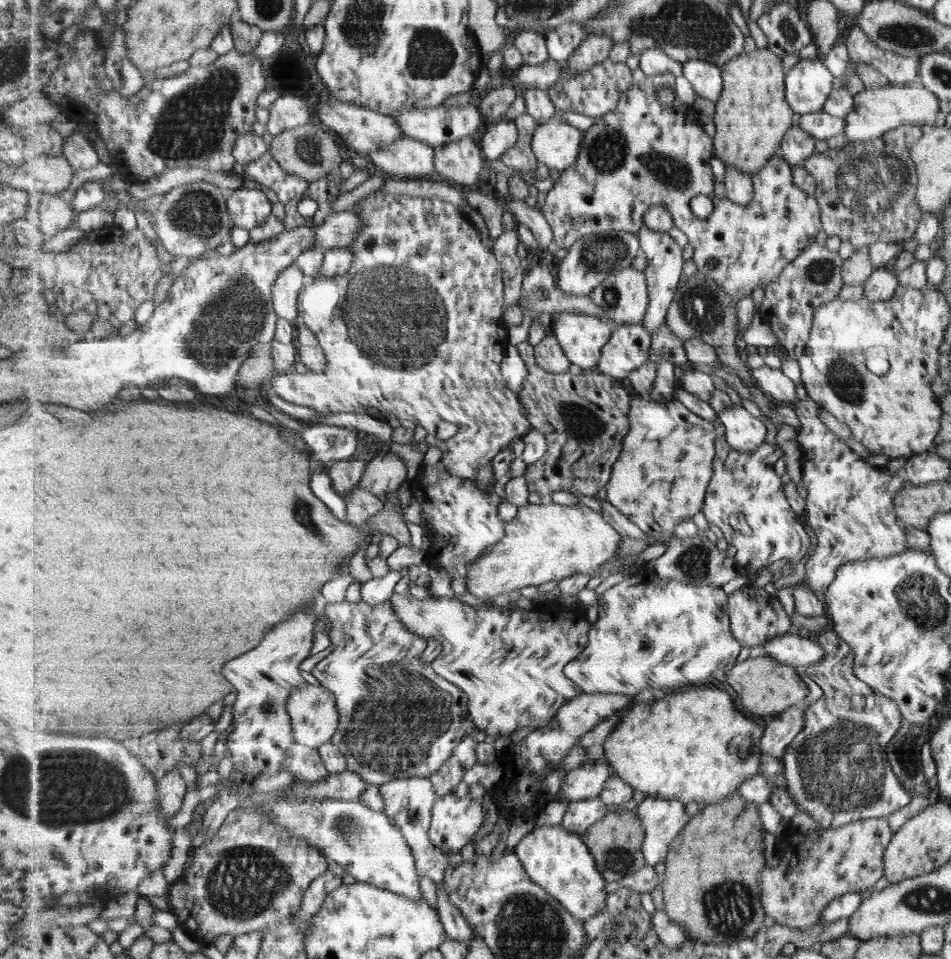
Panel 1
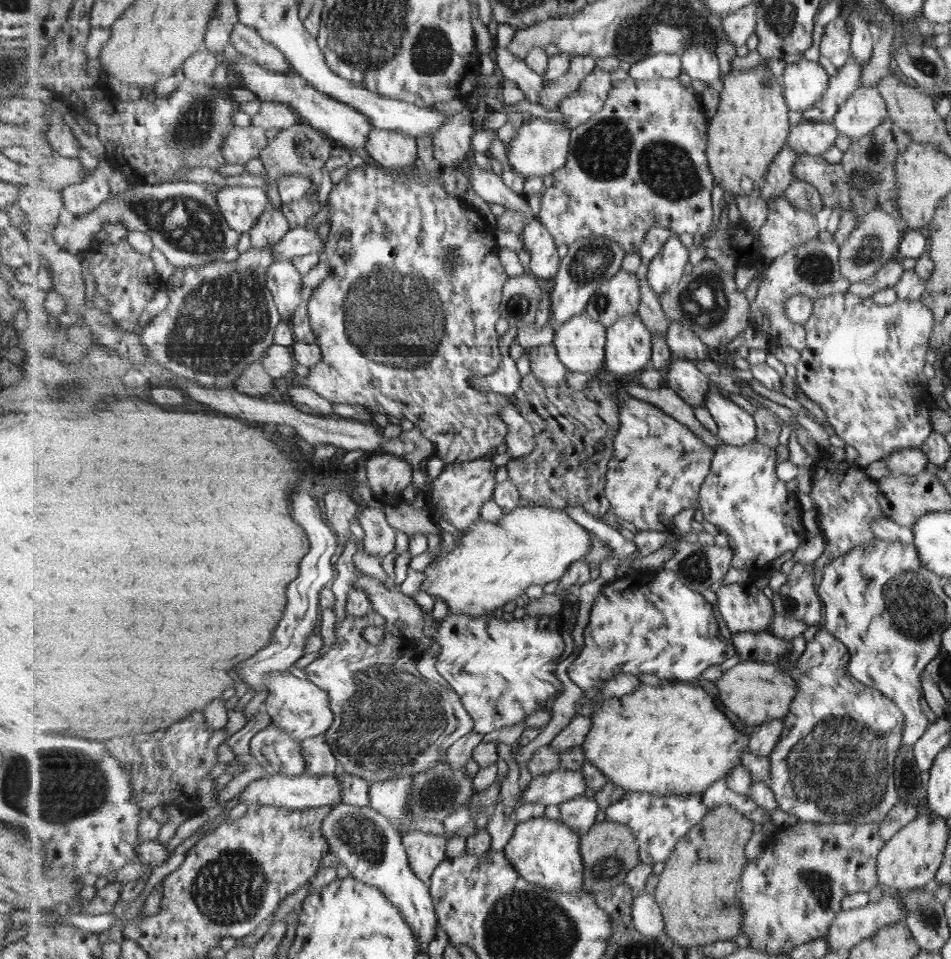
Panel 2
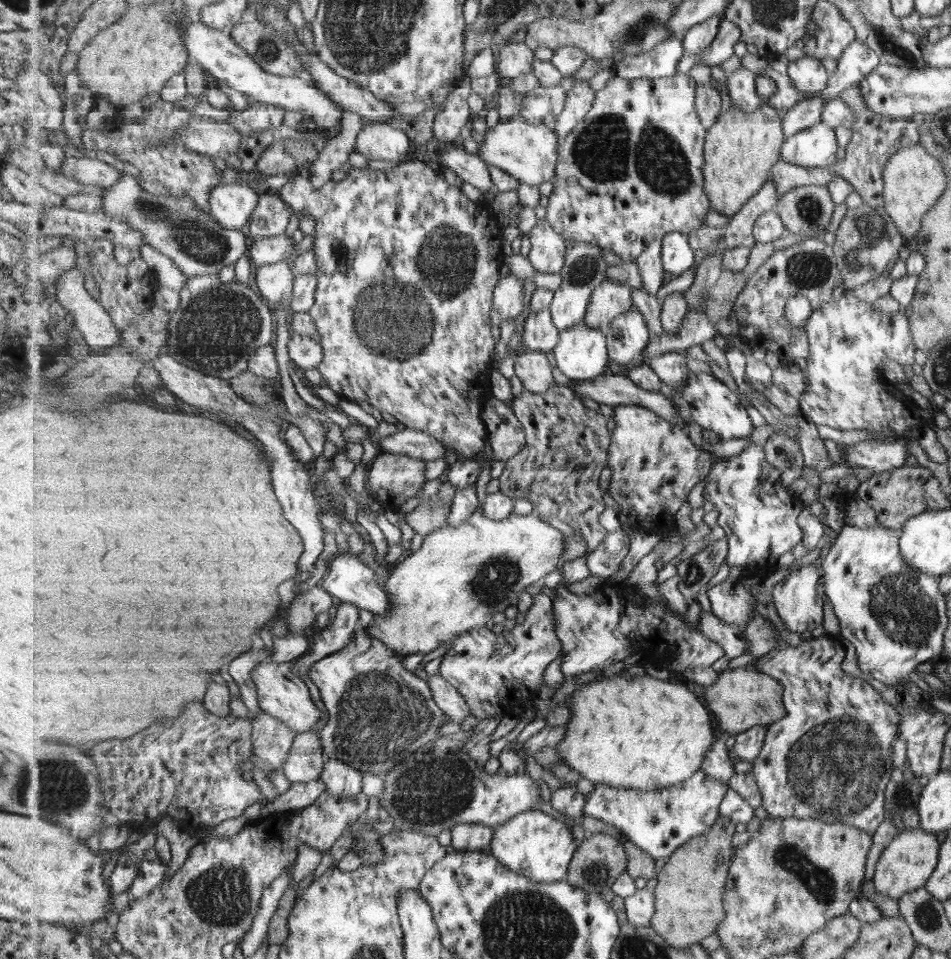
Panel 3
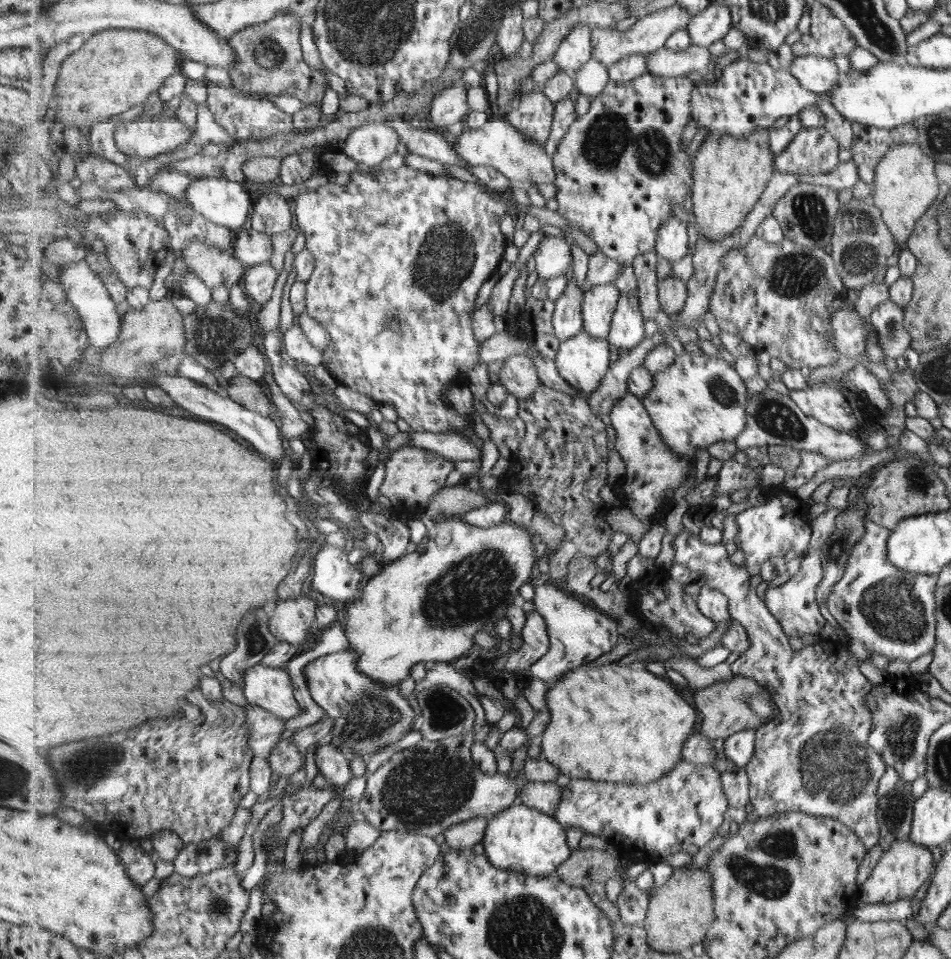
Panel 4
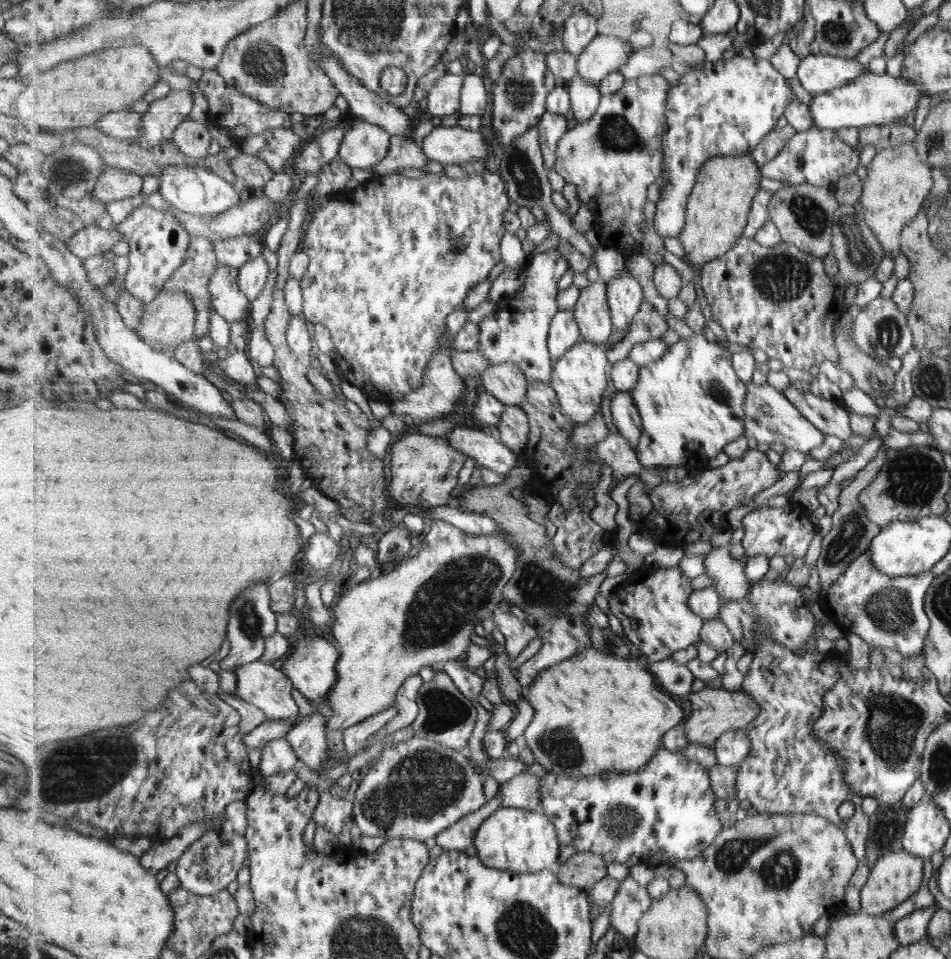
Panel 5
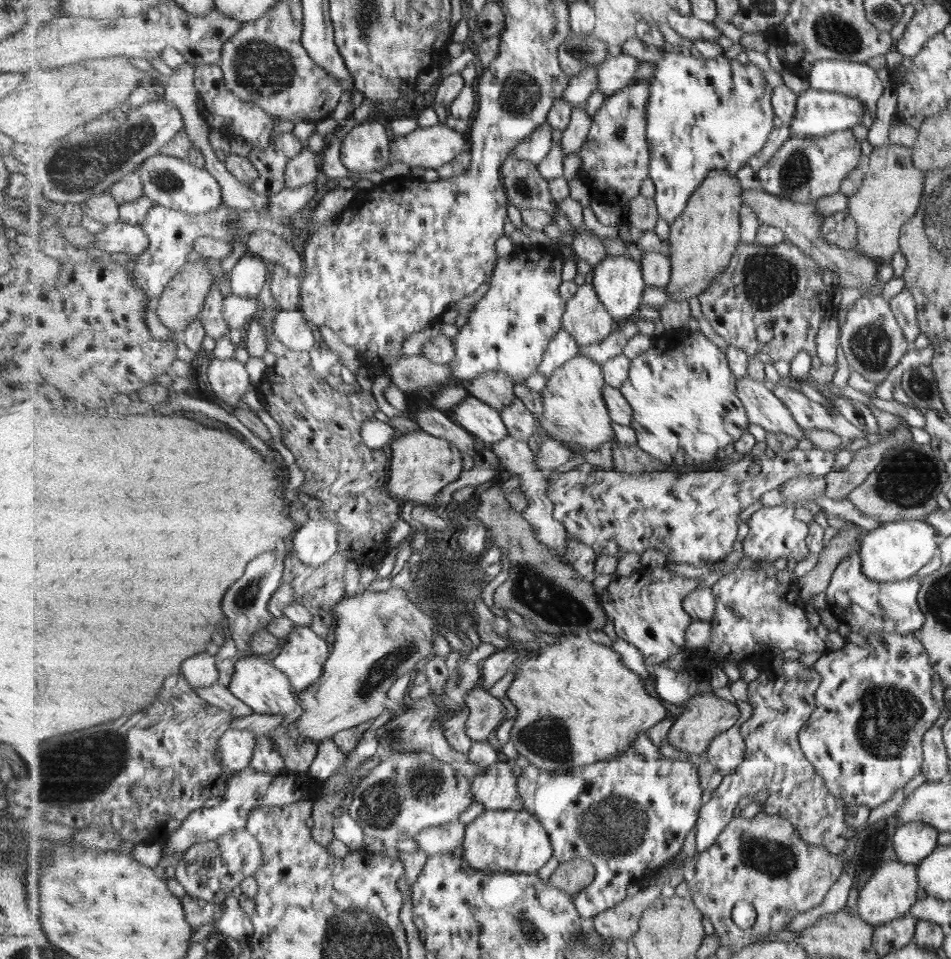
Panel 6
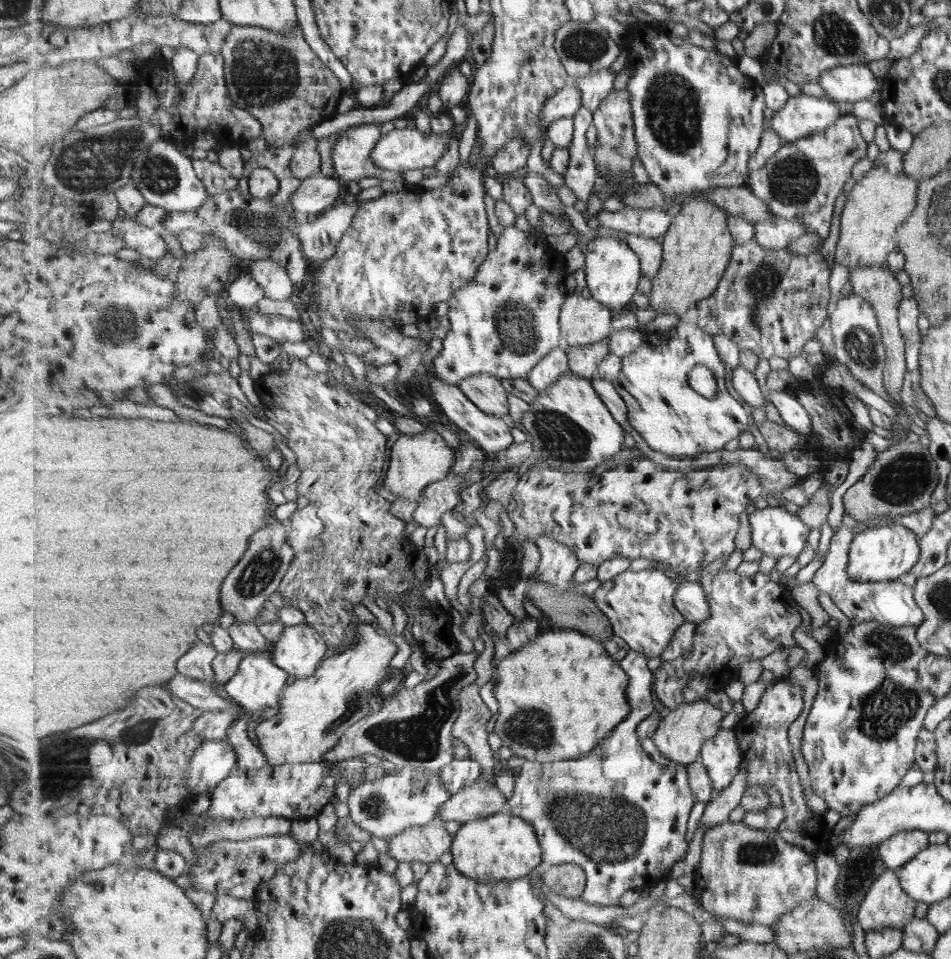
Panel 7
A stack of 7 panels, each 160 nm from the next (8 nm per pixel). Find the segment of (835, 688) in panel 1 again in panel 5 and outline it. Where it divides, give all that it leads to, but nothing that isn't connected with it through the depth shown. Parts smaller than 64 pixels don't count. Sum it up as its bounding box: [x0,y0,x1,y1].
[704,547,870,862]

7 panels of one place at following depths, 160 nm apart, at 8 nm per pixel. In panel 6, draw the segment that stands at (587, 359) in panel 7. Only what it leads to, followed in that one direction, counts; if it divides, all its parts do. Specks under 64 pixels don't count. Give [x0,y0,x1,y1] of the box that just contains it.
[580,324,639,363]

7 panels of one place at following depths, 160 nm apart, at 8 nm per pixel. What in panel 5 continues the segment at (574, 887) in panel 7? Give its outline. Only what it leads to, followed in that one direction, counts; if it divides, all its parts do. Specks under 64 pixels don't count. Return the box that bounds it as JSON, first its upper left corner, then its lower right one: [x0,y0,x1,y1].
[555,852,607,890]

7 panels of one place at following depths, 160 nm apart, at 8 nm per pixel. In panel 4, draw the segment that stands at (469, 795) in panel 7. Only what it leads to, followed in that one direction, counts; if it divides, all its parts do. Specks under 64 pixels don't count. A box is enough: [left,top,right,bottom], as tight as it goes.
[518,780,563,816]

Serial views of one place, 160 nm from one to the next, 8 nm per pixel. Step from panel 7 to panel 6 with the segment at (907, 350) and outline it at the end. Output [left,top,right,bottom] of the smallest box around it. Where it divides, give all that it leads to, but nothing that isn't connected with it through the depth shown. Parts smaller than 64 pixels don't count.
[888,287,920,344]

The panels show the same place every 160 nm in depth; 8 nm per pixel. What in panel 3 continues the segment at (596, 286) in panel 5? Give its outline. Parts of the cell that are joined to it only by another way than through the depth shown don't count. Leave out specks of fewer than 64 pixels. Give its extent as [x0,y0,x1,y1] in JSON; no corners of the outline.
[586,280,634,331]

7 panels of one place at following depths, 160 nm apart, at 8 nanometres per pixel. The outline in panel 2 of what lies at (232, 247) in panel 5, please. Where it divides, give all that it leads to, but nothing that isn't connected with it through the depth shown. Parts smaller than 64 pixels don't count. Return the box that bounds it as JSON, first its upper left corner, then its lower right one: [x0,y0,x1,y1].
[273,227,326,261]

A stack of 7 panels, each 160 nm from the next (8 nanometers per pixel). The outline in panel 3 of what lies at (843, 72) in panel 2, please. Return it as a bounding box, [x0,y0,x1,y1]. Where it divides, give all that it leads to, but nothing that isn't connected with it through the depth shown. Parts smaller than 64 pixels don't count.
[784,97,828,137]

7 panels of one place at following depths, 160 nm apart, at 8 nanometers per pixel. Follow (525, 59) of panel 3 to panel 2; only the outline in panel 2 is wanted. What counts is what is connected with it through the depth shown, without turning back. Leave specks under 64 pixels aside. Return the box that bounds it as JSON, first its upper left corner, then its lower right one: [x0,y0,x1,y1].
[493,47,546,102]

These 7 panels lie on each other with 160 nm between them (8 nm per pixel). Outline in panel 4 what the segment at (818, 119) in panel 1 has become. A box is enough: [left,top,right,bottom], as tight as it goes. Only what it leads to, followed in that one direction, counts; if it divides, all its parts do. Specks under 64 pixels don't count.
[775,127,841,174]

